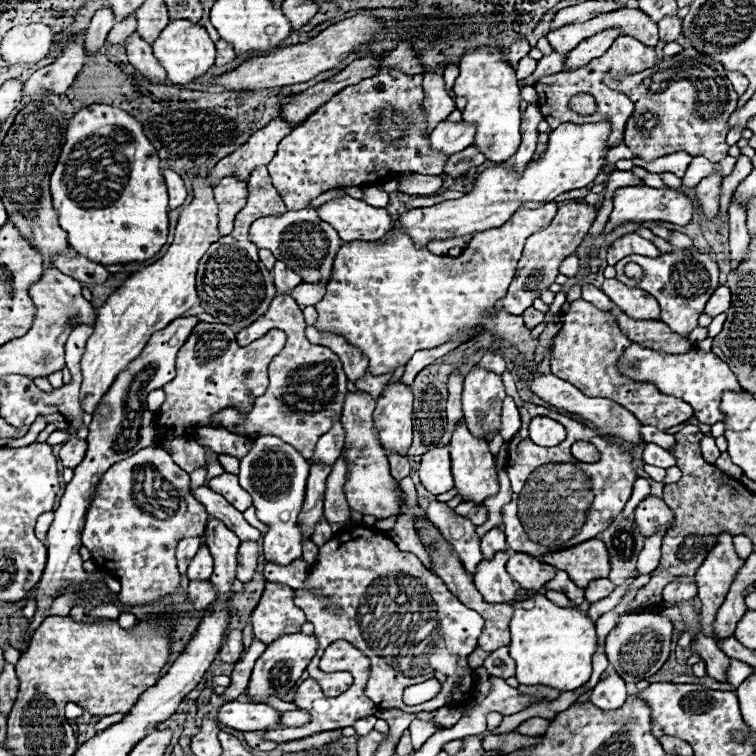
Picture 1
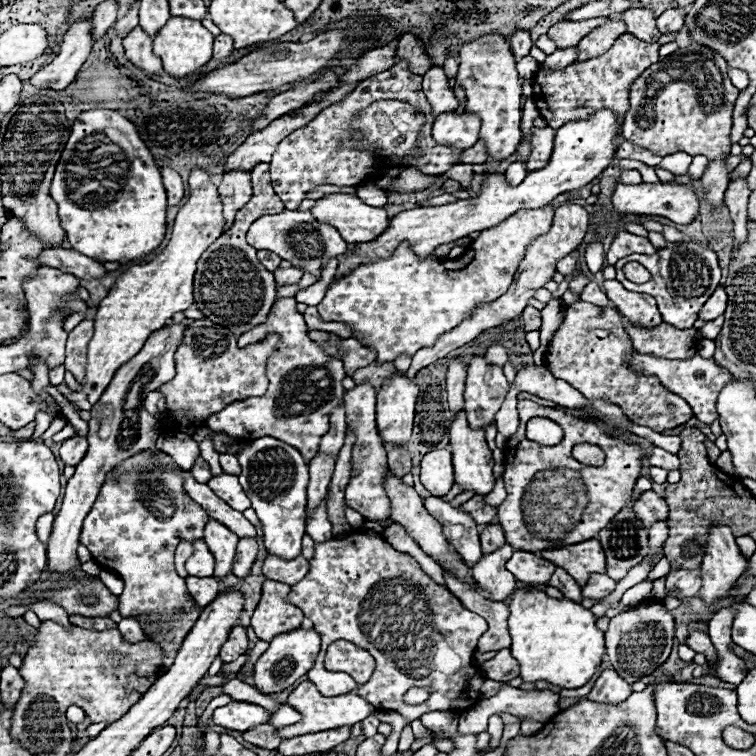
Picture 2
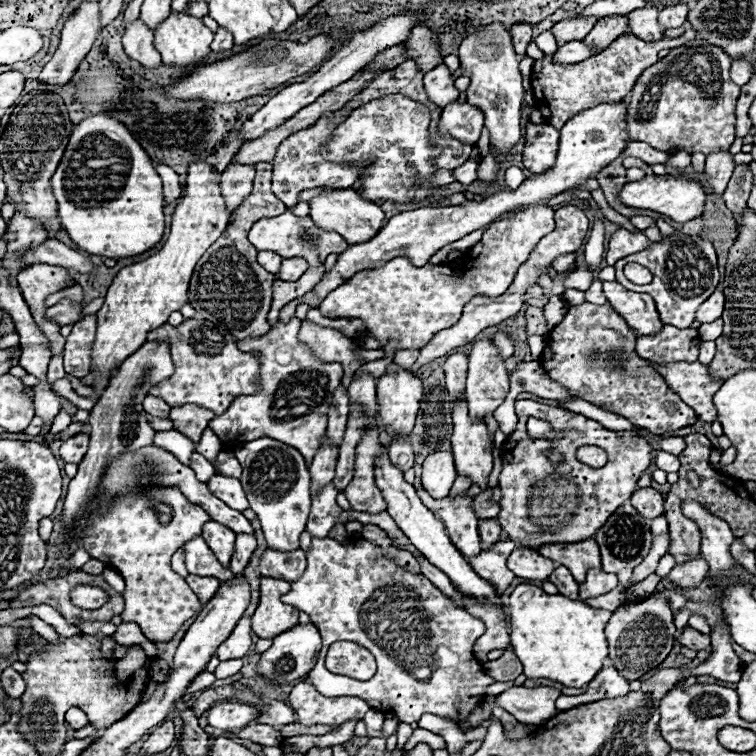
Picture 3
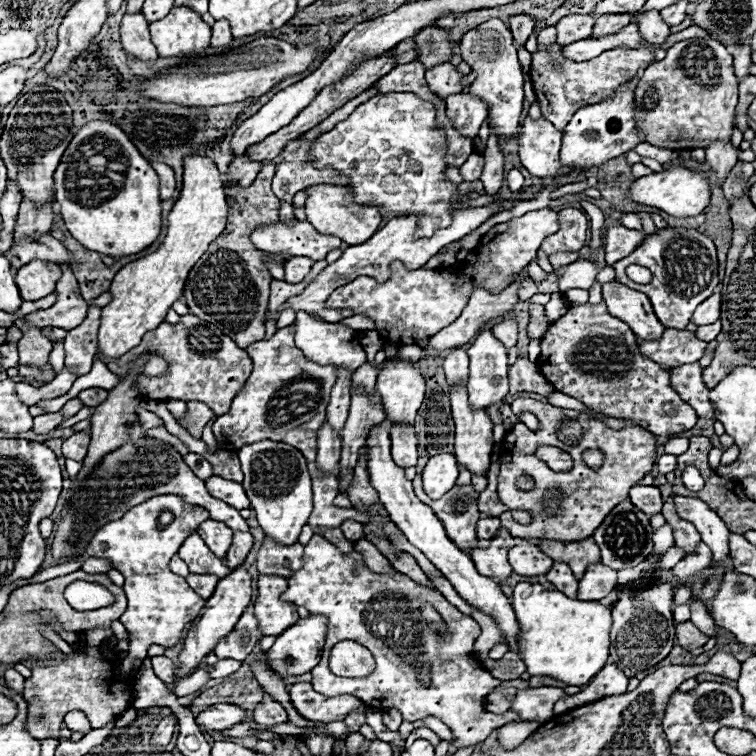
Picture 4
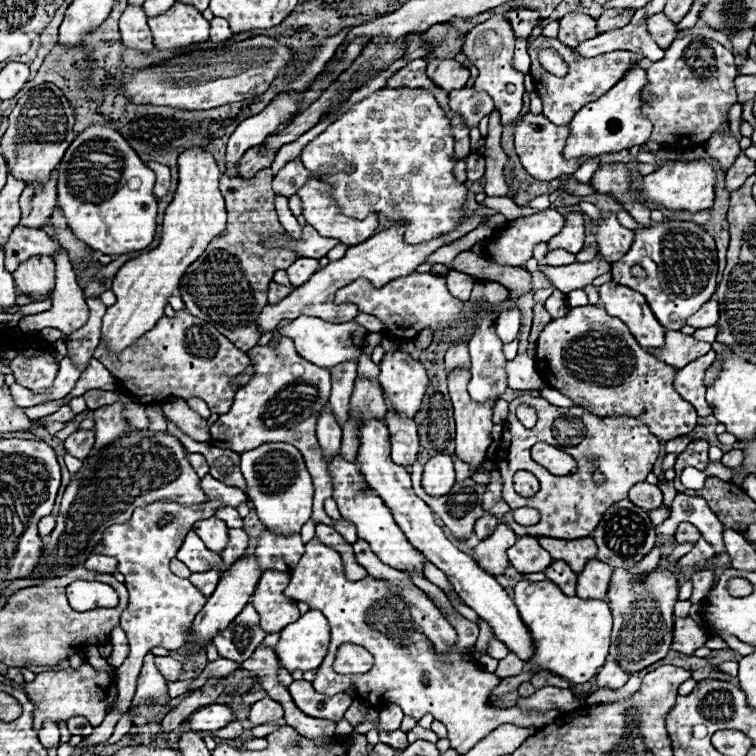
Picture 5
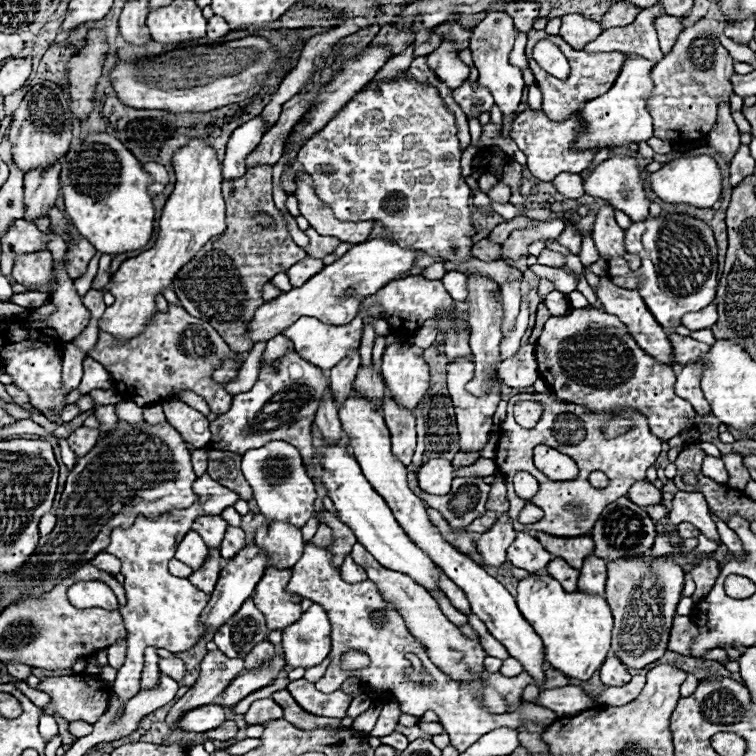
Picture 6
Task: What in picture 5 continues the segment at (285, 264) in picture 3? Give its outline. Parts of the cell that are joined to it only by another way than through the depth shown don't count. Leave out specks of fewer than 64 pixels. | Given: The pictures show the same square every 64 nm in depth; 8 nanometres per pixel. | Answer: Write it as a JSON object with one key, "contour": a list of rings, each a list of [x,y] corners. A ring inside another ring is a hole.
{"contour":[[[298,258],[286,272],[290,278],[292,286],[302,286],[304,282],[308,282],[308,278],[320,268],[318,260],[314,258]]]}

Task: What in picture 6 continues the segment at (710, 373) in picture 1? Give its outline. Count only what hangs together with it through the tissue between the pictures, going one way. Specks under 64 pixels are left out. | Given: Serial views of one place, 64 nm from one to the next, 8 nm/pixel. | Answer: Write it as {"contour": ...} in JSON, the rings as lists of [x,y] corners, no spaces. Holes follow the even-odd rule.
{"contour":[[[700,364],[684,366],[682,372],[678,374],[678,380],[676,380],[676,394],[680,398],[688,400],[694,406],[694,410],[704,416],[710,412],[710,406],[700,390],[700,370],[702,370]]]}

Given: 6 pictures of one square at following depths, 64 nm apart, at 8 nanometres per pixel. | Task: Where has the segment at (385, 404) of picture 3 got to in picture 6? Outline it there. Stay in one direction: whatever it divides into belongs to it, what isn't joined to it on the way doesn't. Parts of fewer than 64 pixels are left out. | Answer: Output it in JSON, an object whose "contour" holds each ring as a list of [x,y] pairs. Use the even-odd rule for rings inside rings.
{"contour":[[[394,342],[386,346],[382,376],[392,398],[396,398],[396,402],[408,410],[414,410],[430,384],[428,362],[422,356],[416,356],[412,344]]]}

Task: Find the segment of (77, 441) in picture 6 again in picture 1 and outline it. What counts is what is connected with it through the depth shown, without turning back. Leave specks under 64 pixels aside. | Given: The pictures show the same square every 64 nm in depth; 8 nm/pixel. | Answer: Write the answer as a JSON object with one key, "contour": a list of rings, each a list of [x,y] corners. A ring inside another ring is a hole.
{"contour":[[[72,436],[70,440],[66,440],[62,444],[62,450],[60,450],[62,466],[64,468],[76,468],[84,460],[84,454],[86,454],[86,440]]]}

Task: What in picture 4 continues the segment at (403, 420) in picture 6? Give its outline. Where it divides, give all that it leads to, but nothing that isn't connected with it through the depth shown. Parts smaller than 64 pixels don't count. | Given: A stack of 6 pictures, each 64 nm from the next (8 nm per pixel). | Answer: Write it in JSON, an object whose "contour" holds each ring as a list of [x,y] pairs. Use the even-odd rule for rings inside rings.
{"contour":[[[390,424],[390,438],[392,438],[392,458],[394,458],[394,462],[402,468],[416,466],[418,442],[416,442],[416,434],[414,434],[414,426]]]}

